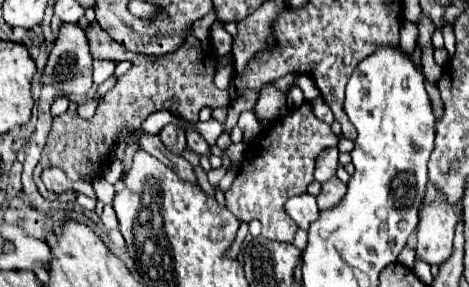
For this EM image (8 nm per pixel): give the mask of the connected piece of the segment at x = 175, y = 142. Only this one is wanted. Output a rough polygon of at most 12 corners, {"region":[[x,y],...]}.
{"region":[[165,126],[161,142],[171,154],[185,150],[185,130]]}

